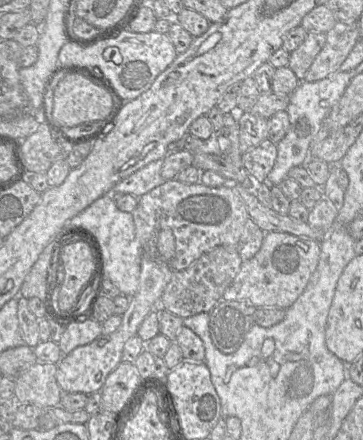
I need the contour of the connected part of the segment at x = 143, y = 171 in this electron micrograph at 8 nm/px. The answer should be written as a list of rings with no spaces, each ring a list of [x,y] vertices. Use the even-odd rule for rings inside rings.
[[[159,158],[148,163],[128,177],[120,180],[108,193],[112,195],[127,193],[141,197],[166,182],[161,176],[163,164],[164,158]]]

